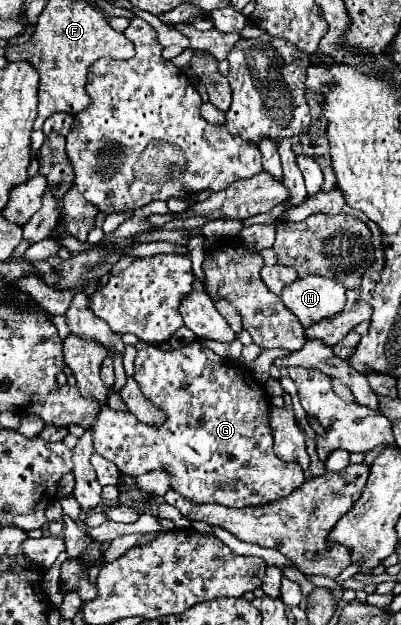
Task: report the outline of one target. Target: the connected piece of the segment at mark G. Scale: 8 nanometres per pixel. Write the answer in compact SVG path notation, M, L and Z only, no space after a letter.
M138 342L136 350L134 380L140 384L144 396L168 414L168 420L162 428L152 428L138 422L130 412L114 412L108 406L98 412L96 424L92 426L94 450L112 460L122 474L136 478L152 468L168 468L168 472L172 472L172 490L196 500L196 504L216 502L230 508L264 506L290 496L304 484L304 470L300 464L288 464L272 450L272 430L268 424L270 400L264 386L254 380L246 366L214 354L200 342L170 352Z

